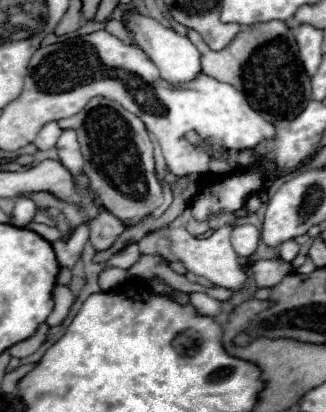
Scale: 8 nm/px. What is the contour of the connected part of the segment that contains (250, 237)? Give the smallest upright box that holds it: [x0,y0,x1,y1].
[231,224,259,258]

